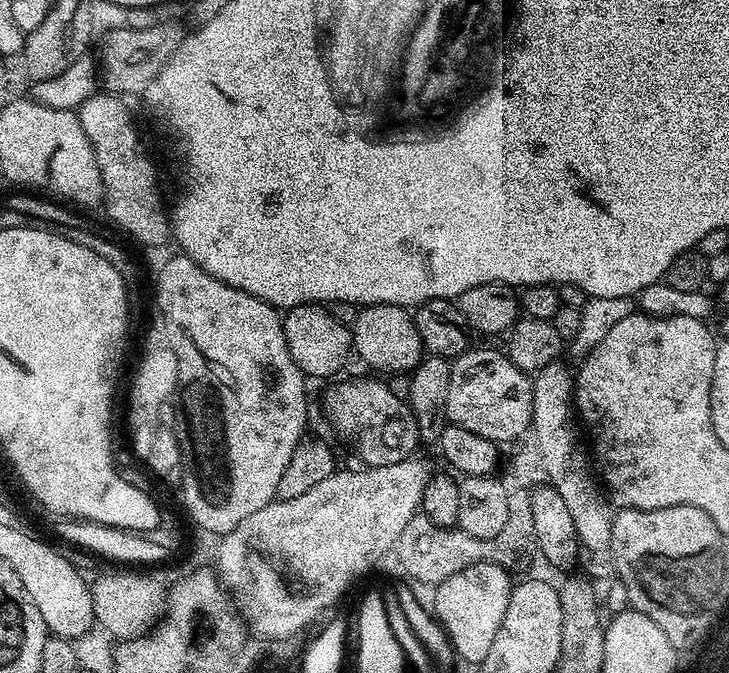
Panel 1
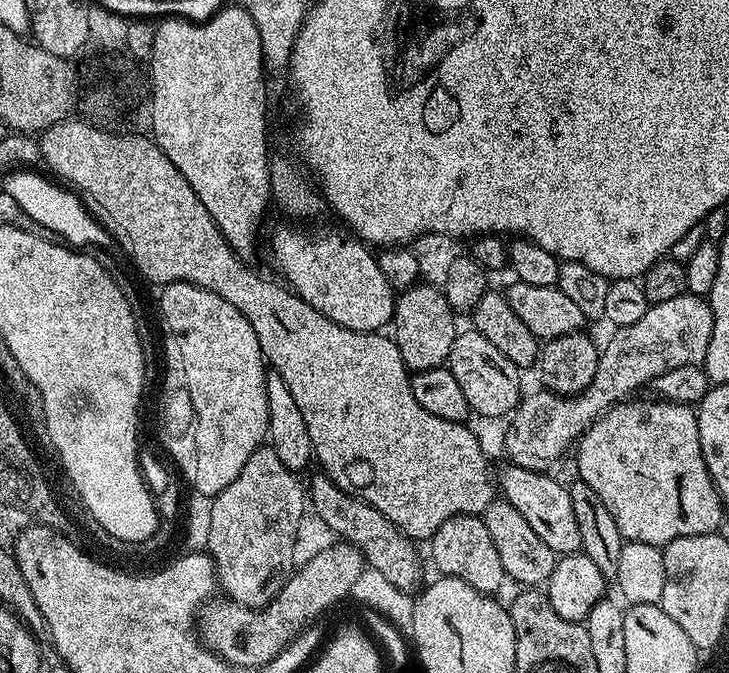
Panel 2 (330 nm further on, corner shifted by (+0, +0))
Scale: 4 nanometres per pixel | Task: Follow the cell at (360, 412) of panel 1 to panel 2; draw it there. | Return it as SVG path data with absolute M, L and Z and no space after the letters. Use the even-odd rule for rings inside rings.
M511 462L505 465L498 472L499 495L508 500L510 506L514 506L514 510L526 518L526 522L530 522L534 534L538 534L538 538L542 538L550 550L558 554L581 551L578 518L574 518L574 502L570 502L569 485L559 484L554 477L548 476L547 471L526 470Z

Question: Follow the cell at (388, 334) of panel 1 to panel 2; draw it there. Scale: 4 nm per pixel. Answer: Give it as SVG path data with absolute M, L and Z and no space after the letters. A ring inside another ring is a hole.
M299 227L280 228L272 236L272 260L281 272L283 283L291 288L297 296L301 296L318 314L326 314L338 326L346 326L346 330L355 332L380 332L392 323L392 312L396 308L396 296L386 282L382 270L378 266L373 249L365 244L359 236L347 227L324 228L321 232L310 234L299 232Z

